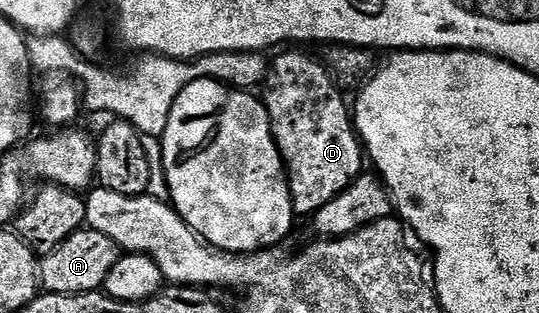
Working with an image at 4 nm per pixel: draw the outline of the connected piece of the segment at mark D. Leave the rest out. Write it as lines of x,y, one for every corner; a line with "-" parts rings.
282,51
277,54
282,56
271,60
263,81
263,99
289,178
293,211
298,217
309,218
362,175
363,145
353,127
350,105
345,105
332,71
322,61
321,65
315,57
308,56
308,51
297,51
301,52

